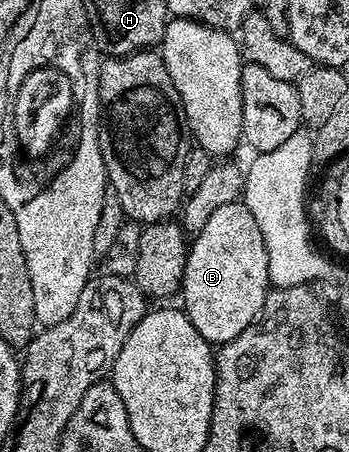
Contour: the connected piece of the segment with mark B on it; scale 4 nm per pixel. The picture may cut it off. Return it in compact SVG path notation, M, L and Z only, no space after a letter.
M239 199L217 207L190 242L181 286L181 308L208 343L215 347L223 345L237 339L245 327L259 318L269 292L268 271L265 239L261 239L261 227L257 227L253 211Z

